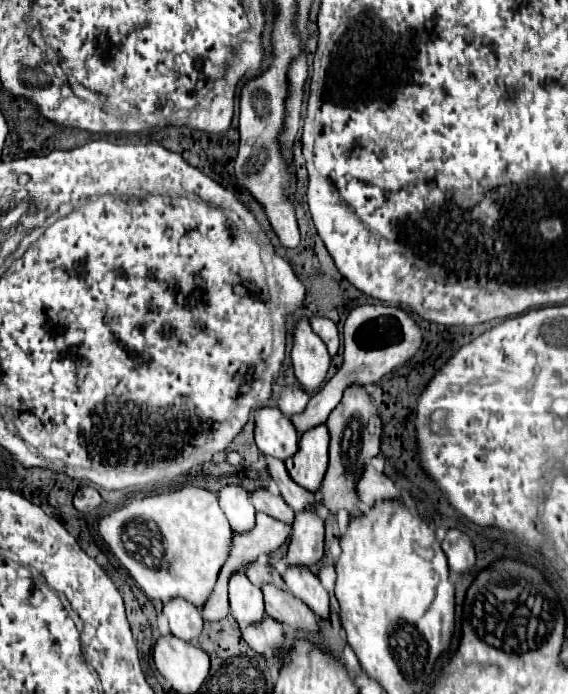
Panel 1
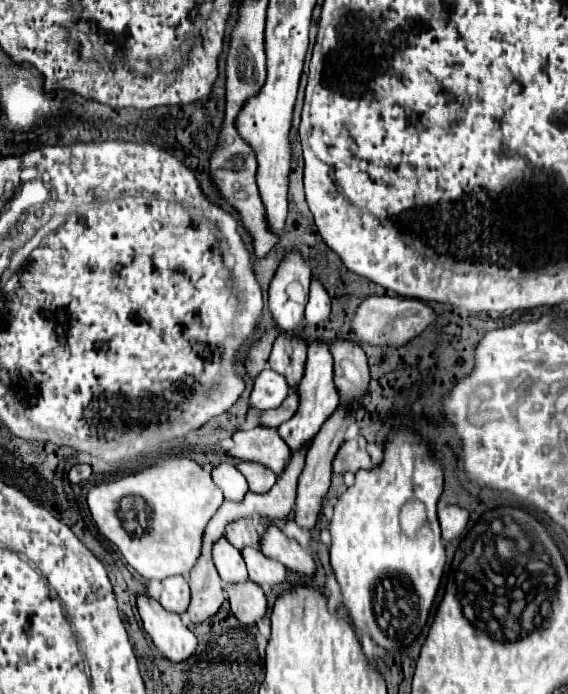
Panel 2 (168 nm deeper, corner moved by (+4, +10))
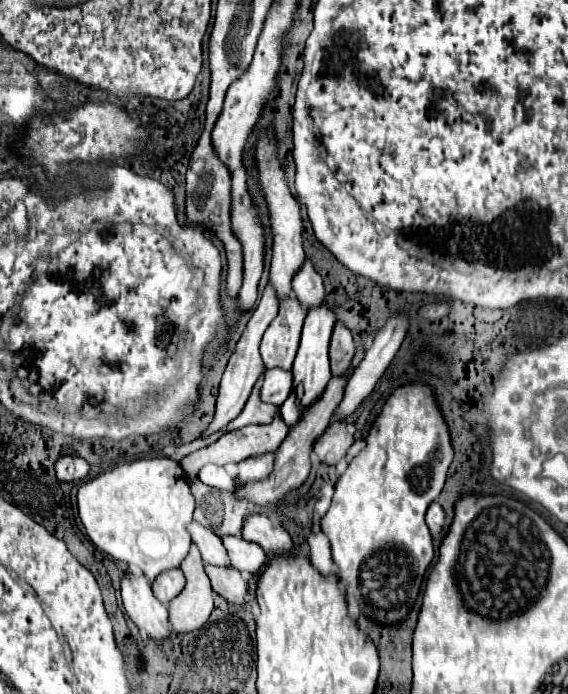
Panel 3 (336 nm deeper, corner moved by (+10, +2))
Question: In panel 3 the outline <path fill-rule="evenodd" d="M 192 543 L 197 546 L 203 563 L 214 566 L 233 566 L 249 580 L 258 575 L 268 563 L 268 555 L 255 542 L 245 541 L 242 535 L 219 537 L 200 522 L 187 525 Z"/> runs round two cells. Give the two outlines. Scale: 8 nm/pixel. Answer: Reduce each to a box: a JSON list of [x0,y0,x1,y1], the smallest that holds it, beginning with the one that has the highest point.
[[187,520,230,566],[221,535,268,580]]

